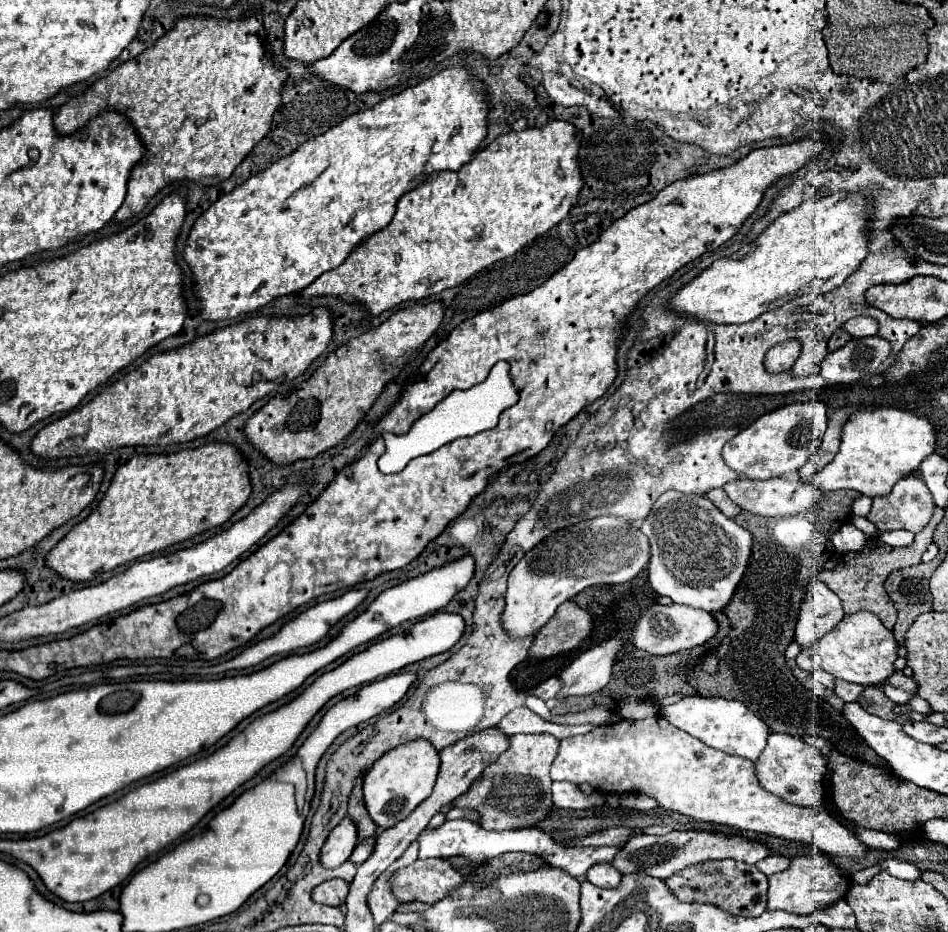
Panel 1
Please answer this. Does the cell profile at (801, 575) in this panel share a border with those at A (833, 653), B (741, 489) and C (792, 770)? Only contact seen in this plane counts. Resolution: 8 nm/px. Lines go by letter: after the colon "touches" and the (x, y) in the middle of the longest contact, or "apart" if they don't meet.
A: apart
B: touches (785, 516)
C: touches (787, 733)

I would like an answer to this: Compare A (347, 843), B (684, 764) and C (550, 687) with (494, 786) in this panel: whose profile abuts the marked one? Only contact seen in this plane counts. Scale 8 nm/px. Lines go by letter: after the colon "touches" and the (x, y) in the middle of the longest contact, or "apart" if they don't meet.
A: apart
B: touches (552, 762)
C: apart

